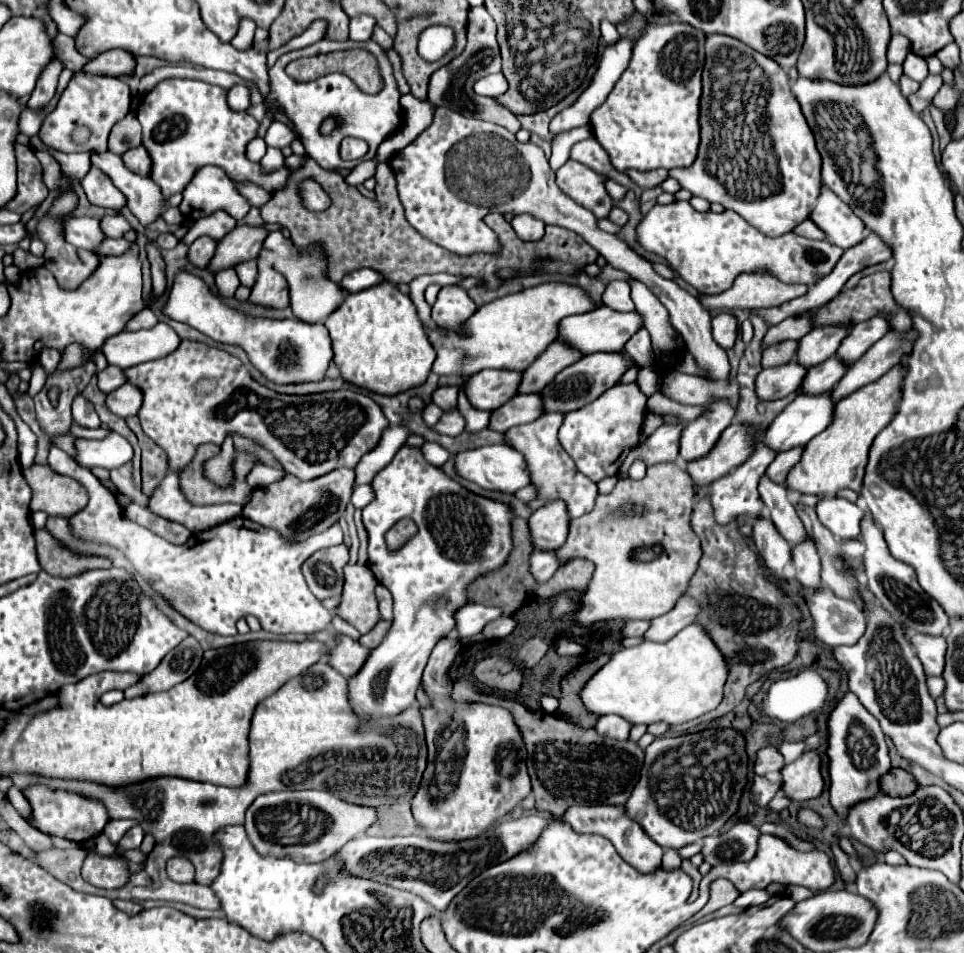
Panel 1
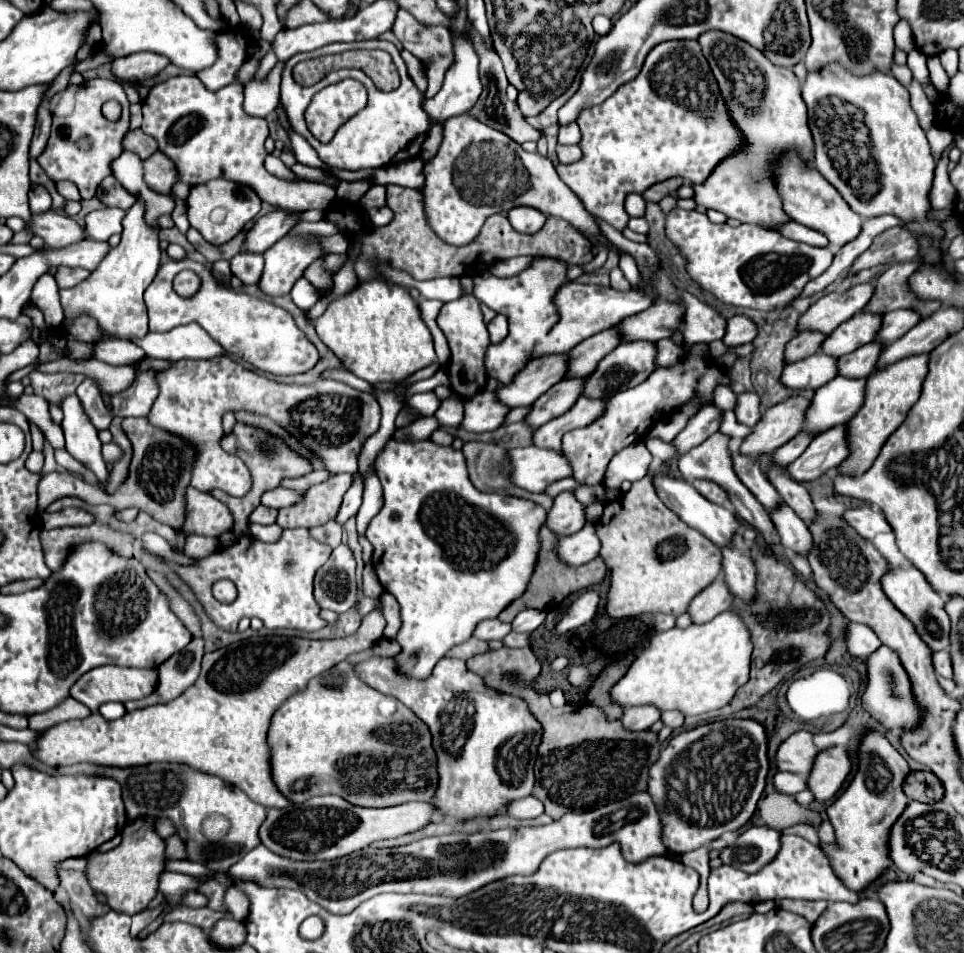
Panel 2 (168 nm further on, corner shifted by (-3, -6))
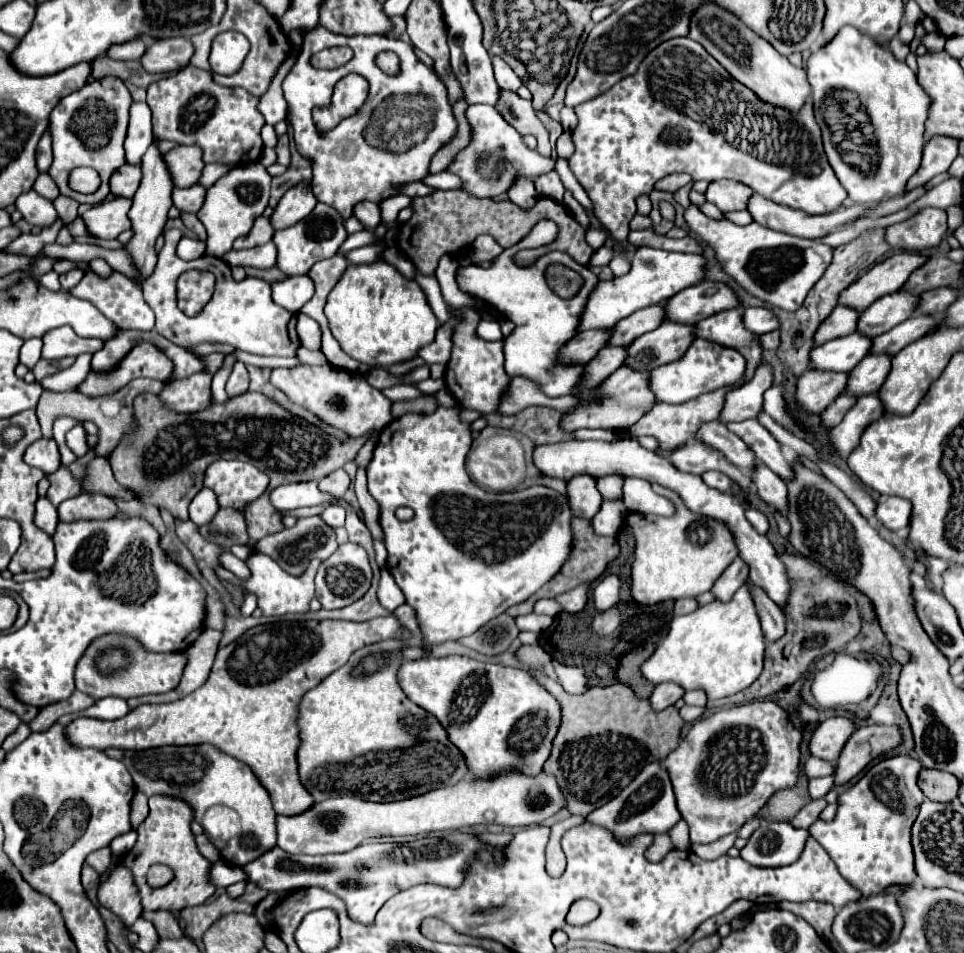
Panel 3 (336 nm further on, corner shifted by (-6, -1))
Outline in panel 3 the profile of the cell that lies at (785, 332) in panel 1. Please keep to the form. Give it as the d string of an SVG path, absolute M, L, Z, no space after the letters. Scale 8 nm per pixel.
M895 253L883 263L873 265L863 277L839 293L839 305L865 311L875 299L899 291L909 273L925 263L919 253Z

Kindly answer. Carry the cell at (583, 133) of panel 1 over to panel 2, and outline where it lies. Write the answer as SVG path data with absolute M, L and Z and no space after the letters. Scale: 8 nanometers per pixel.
M570 122L570 124L566 124L566 126L560 126L558 142L560 142L560 144L578 144L578 142L580 142L578 124L576 124L576 122Z

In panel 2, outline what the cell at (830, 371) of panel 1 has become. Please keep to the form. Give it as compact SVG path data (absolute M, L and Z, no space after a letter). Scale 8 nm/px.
M870 342L870 344L864 344L862 348L842 356L838 360L838 370L840 370L840 376L846 376L846 378L868 378L872 372L874 372L874 366L882 354L886 346L882 342Z

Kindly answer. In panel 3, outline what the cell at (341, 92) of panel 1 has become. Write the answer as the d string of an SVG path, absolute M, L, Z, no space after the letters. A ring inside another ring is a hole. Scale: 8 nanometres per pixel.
M315 27L307 33L301 53L283 81L283 95L287 101L287 119L295 131L297 149L313 161L313 193L317 201L333 205L333 209L337 209L345 219L353 215L353 205L357 201L369 199L379 203L381 199L395 195L399 183L421 181L429 173L433 153L443 147L457 129L441 79L415 57L413 45L391 35L341 37L325 27ZM337 45L353 49L355 55L347 65L331 71L311 67L309 59L313 53ZM379 51L395 51L399 55L401 73L397 77L385 75L375 65L375 55ZM349 73L363 75L369 81L369 101L361 107L361 113L345 119L343 125L337 125L321 137L311 121L311 109L321 105L321 101L327 101L337 81Z

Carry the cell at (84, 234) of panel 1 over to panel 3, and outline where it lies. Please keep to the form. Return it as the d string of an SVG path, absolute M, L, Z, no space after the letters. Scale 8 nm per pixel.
M33 189L23 193L17 201L15 207L23 213L23 219L27 219L27 223L37 225L37 227L49 227L53 225L53 221L59 219L53 203L41 195L37 195Z

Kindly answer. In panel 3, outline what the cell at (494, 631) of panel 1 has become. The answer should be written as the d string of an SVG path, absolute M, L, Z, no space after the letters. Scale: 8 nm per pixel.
M539 599L533 607L533 613L539 613L539 615L551 615L555 617L557 613L561 611L561 605L555 601L555 599Z

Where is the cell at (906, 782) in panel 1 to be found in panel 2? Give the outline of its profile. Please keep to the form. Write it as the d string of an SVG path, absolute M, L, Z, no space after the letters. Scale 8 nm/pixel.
M910 772L906 782L904 782L904 792L910 800L934 804L934 802L944 798L944 786L940 782L940 792L936 792L932 784L934 784L932 776L928 776L924 772Z

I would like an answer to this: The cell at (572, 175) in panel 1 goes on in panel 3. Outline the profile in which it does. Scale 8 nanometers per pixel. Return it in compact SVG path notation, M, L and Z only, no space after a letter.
M689 37L663 41L643 59L635 75L615 83L599 97L577 105L575 113L579 125L573 131L575 153L569 159L569 169L591 197L595 217L615 237L627 257L637 249L627 239L629 221L637 213L635 199L643 193L651 193L653 185L671 173L689 173L693 181L737 179L765 199L813 215L833 213L841 209L849 197L827 163L811 103L807 101L799 113L761 103L751 89L745 89L745 85L735 81L697 41Z

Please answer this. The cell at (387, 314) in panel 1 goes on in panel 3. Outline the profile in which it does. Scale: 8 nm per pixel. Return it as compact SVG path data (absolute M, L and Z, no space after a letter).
M385 261L349 265L329 293L325 315L341 349L355 361L375 367L391 367L417 357L421 347L433 343L439 327L417 281L403 277Z

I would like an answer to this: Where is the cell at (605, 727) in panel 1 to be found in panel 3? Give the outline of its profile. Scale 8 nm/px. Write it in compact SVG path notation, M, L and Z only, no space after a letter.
M661 683L653 689L649 703L653 705L653 711L661 711L661 709L667 709L669 705L675 705L683 697L683 693L685 691L675 683Z

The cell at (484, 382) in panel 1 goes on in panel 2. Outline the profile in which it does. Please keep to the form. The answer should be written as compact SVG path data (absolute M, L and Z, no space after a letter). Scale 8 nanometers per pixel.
M548 354L530 360L512 384L498 386L498 398L502 398L510 408L530 406L548 388L566 378L568 360L568 354Z

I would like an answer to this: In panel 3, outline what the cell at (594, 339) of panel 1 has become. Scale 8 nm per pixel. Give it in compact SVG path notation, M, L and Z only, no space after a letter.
M701 281L699 285L687 287L663 303L665 319L673 323L695 325L711 313L723 309L735 309L739 305L735 293L725 283Z

